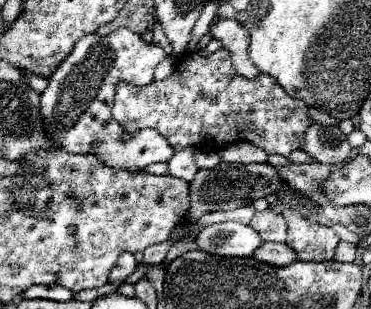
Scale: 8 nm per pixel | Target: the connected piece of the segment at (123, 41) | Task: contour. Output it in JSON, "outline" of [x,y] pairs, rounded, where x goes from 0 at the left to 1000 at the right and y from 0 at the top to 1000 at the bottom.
{"outline":[[[342,91],[310,97],[294,117],[224,117],[186,188],[132,252],[132,278],[111,304],[111,369],[121,369],[121,408],[137,447],[191,498],[256,498],[283,537],[310,550],[385,550],[402,531],[450,524],[466,505],[466,479],[439,440],[396,414],[332,453],[332,414],[299,382],[315,265],[358,278],[407,272],[412,227],[445,181],[434,149],[391,142],[375,110]]]}

